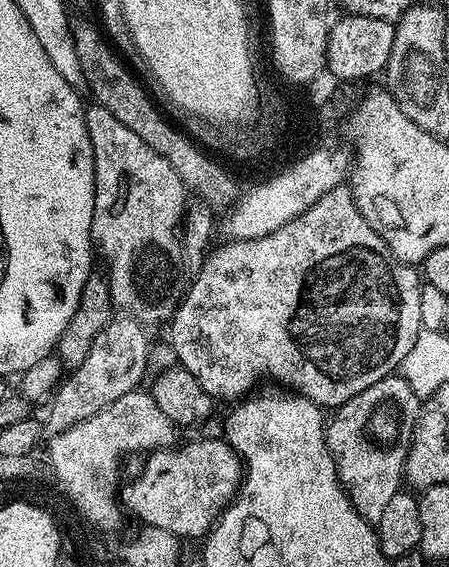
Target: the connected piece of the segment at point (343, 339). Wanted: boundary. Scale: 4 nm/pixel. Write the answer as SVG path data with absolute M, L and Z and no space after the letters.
M347 184L336 185L318 203L314 203L302 215L295 217L290 223L278 227L265 237L250 239L249 241L228 241L221 249L213 248L204 258L201 269L191 278L192 286L183 290L180 304L176 306L172 320L167 326L167 344L170 346L172 356L198 383L202 383L202 391L206 391L213 399L220 397L227 403L236 403L247 398L253 392L252 389L263 377L273 377L281 381L281 386L295 391L299 396L310 399L314 404L332 411L345 405L350 398L366 391L374 383L378 383L384 377L391 377L399 370L402 359L410 355L410 347L420 334L420 320L418 319L418 295L422 277L411 265L405 265L399 261L390 251L390 247L370 227L370 223L362 215L362 211L356 205L353 190Z

